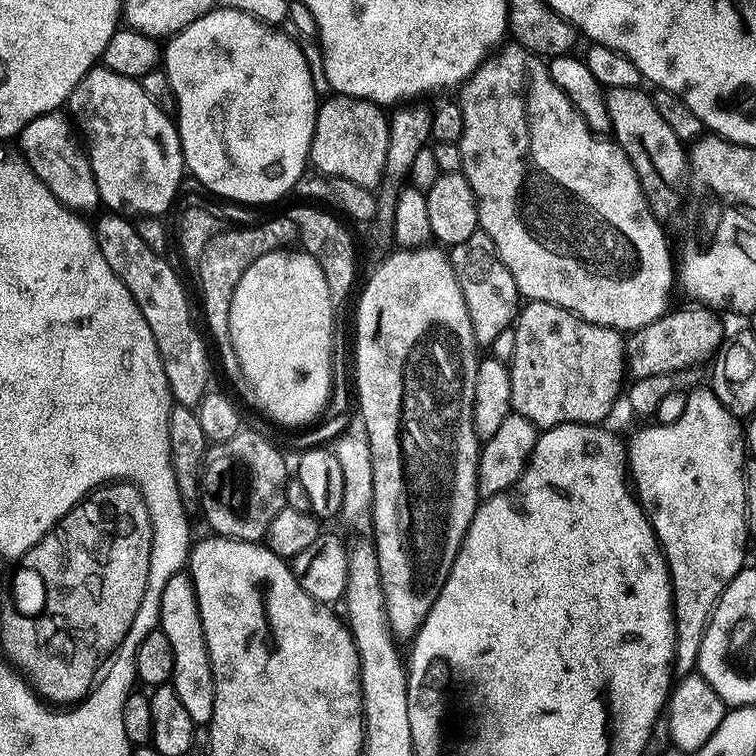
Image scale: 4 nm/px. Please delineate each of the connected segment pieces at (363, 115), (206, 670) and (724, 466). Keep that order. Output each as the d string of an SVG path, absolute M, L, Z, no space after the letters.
M329 95L329 100L319 105L316 109L316 125L312 139L312 154L310 164L318 173L337 176L347 182L357 183L358 186L371 190L379 189L381 180L384 179L386 166L386 146L388 145L389 117L385 109L378 104L371 104L368 100L359 100L353 96Z
M187 571L174 574L170 582L166 582L166 586L162 589L159 628L164 631L166 638L170 641L170 647L174 649L174 670L170 681L172 689L178 694L182 707L186 709L186 714L190 714L193 722L198 726L207 726L214 714L214 674L210 666L210 654L206 650L206 634L202 634L202 618L198 614L196 591L192 585L192 577Z
M711 387L696 388L693 392L689 391L686 395L686 410L682 410L682 418L678 422L660 424L653 432L640 432L633 438L632 444L626 450L626 464L630 469L630 480L634 485L634 495L640 501L641 508L648 513L648 520L656 532L656 537L660 543L661 550L664 551L664 561L668 564L668 573L672 579L672 613L676 622L676 658L674 668L677 673L691 673L697 667L696 659L702 646L704 631L708 625L708 619L712 617L714 606L726 590L726 586L736 577L740 569L745 567L744 547L748 544L750 533L748 531L748 515L746 514L746 486L744 485L744 466L746 463L746 445L744 442L744 428L741 421L718 398L712 393Z

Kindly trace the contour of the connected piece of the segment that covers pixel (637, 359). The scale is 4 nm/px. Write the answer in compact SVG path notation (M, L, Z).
M688 306L692 308L680 308L669 310L663 316L659 316L654 322L650 322L645 328L639 328L631 333L626 340L626 368L629 373L633 372L636 380L650 378L651 376L668 376L672 372L684 372L695 364L711 361L720 351L721 344L726 339L724 324L720 321L721 313L707 306Z

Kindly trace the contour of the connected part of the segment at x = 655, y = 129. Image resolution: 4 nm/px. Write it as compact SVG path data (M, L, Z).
M643 87L607 89L606 110L610 110L611 135L630 158L650 210L657 220L668 222L680 204L680 183L686 180L686 148L644 91Z

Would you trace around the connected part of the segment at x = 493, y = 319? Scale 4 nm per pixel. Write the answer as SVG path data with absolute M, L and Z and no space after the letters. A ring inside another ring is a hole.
M477 230L466 238L466 242L451 245L450 259L452 269L458 278L462 298L466 298L466 314L470 314L470 326L474 326L474 338L477 345L491 346L494 338L502 330L513 327L522 307L522 297L514 282L514 274L506 270L490 234Z

